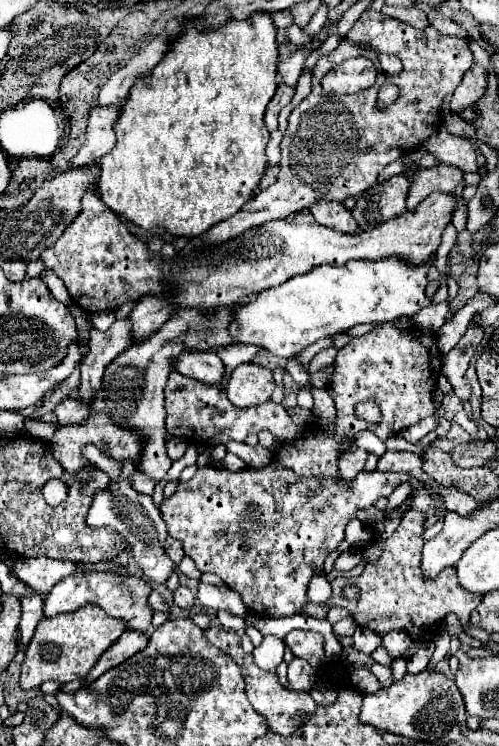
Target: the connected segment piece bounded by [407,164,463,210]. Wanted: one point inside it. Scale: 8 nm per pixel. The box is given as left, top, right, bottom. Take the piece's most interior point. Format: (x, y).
(445, 178)

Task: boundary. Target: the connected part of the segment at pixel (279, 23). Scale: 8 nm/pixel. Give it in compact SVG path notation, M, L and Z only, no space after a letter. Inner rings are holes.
M289 10L275 12L275 14L271 14L271 18L275 20L275 28L277 28L277 30L285 30L285 28L289 28L289 26L293 24L293 16L291 16Z

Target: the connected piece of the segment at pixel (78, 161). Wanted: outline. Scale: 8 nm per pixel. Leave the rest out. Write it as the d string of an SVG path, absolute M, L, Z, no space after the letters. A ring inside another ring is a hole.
M123 102L107 108L93 108L89 114L89 124L85 130L85 144L71 158L69 168L85 168L97 164L105 154L109 154L115 146L115 132L113 122L121 110Z

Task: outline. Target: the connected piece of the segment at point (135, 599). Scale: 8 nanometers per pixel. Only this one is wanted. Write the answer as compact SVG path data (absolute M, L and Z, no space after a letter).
M83 572L83 574L73 574L63 578L61 582L57 582L51 592L45 596L43 600L43 614L47 618L63 614L63 612L73 612L77 608L81 608L83 604L99 604L109 616L113 618L125 618L129 622L129 628L133 630L141 630L145 632L151 624L151 616L153 610L147 604L147 596L151 594L151 584L147 584L145 580L137 578L137 576L129 576L129 578L119 578L113 572Z

